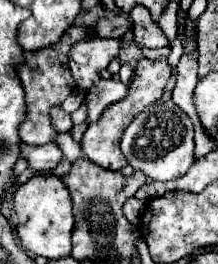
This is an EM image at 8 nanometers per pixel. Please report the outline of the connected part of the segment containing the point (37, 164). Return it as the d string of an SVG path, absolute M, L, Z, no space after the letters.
M56 142L50 144L42 144L42 146L30 146L30 144L22 144L22 156L28 160L30 168L38 170L38 172L46 172L46 170L54 170L64 154L58 148Z

